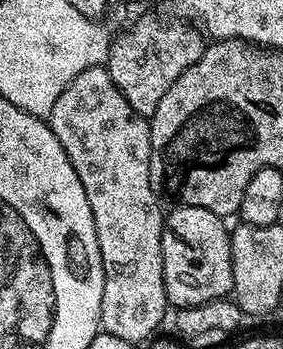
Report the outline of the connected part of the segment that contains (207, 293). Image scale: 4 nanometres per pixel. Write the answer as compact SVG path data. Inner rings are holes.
M176 204L172 213L166 214L161 235L161 259L165 275L165 295L168 306L175 309L197 307L201 303L224 300L233 287L233 259L231 258L231 234L224 218L205 211L205 207L189 207Z

